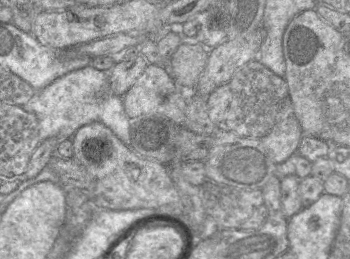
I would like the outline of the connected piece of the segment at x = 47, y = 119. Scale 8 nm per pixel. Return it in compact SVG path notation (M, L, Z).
M89 65L72 71L58 78L42 90L36 91L30 101L22 108L37 117L41 142L48 138L71 139L79 128L94 122L100 122L108 127L125 145L129 146L131 140L130 119L124 111L122 98L107 94L107 72L96 70Z

